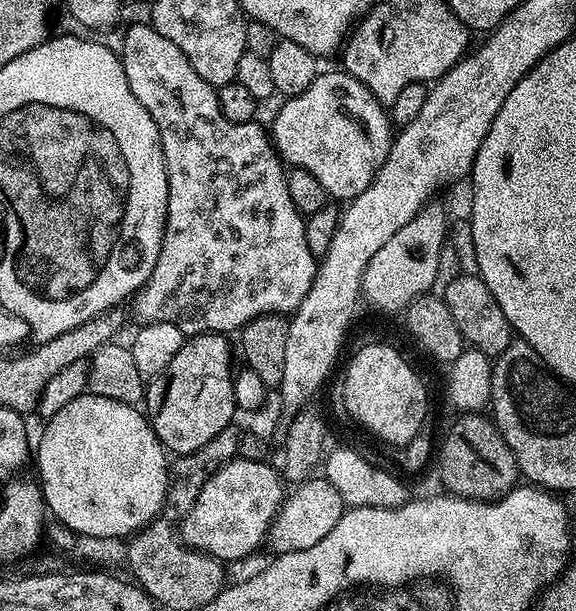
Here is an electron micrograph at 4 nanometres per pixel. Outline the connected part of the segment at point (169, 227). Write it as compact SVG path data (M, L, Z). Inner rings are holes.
M150 23L135 24L121 36L121 59L125 78L129 82L129 90L149 110L153 122L159 131L159 137L163 143L163 157L167 163L167 221L163 231L163 245L157 258L157 266L153 266L153 274L149 274L146 284L139 289L134 297L135 316L139 319L140 325L156 324L157 322L169 322L175 324L182 330L184 337L190 338L198 336L200 332L217 332L220 334L238 333L247 323L258 316L276 314L292 314L301 306L302 299L308 294L310 286L313 284L317 269L317 257L311 253L309 246L305 242L305 217L303 213L293 206L289 198L289 186L285 175L285 165L279 159L268 129L259 125L259 122L249 124L238 124L229 122L225 114L221 114L219 105L219 93L216 85L205 82L193 66L189 66L189 58L169 42L169 38L161 38Z

